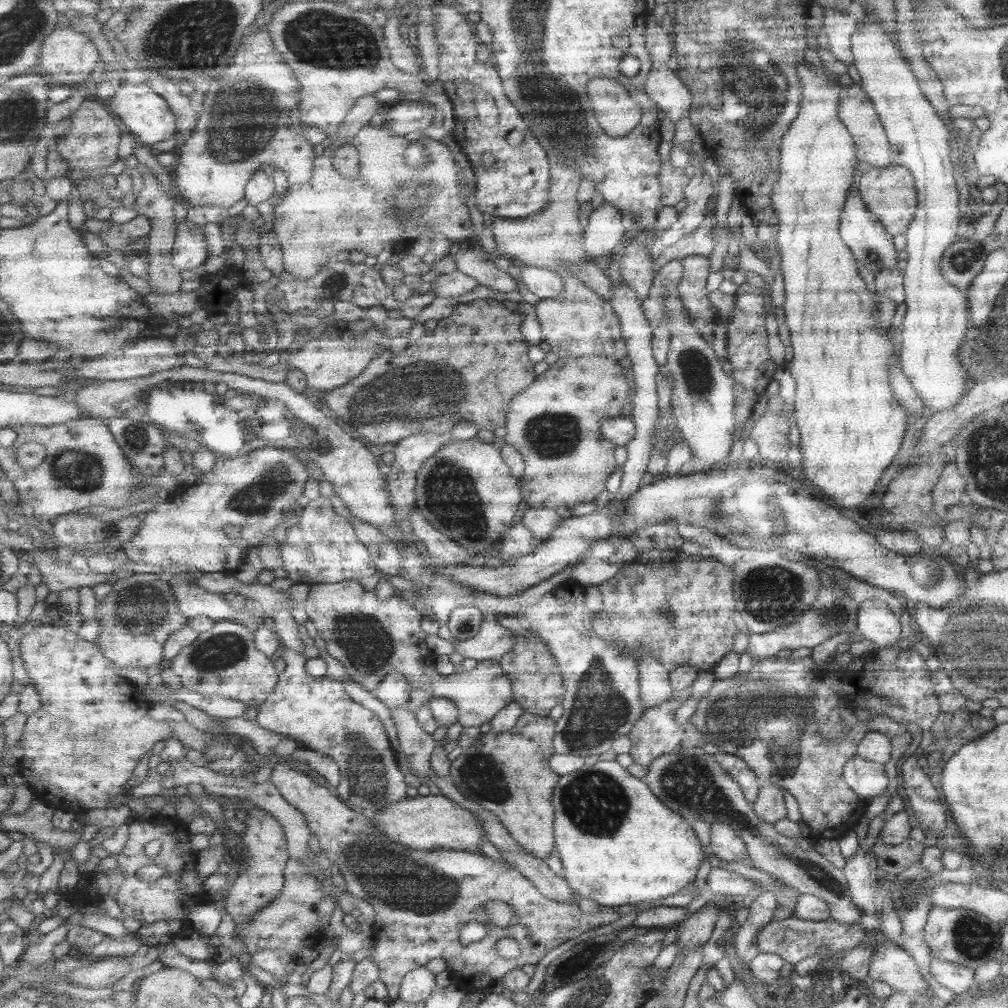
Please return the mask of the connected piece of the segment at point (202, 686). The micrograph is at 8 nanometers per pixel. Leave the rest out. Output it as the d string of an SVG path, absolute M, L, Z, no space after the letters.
M221 620L213 630L199 634L199 638L183 648L179 656L171 662L177 678L183 680L187 692L197 692L201 696L221 696L241 702L245 708L261 708L281 684L281 674L275 670L275 658L265 656L257 650L255 634L235 620Z

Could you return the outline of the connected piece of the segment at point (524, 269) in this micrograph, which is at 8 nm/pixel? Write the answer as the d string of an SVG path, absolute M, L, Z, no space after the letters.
M521 266L521 284L525 284L531 294L539 296L541 302L555 300L565 290L561 274L539 266Z

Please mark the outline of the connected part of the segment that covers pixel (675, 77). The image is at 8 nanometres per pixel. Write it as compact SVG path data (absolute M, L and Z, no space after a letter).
M667 64L653 66L649 80L645 82L645 92L655 100L657 108L675 124L681 118L689 118L695 104L693 90L681 80L681 76L667 68Z

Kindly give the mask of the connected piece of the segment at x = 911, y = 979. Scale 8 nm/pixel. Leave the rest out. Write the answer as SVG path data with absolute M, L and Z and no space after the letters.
M883 940L873 950L867 982L889 984L893 992L905 992L909 998L915 998L923 992L931 992L929 986L923 982L913 958L889 940Z

